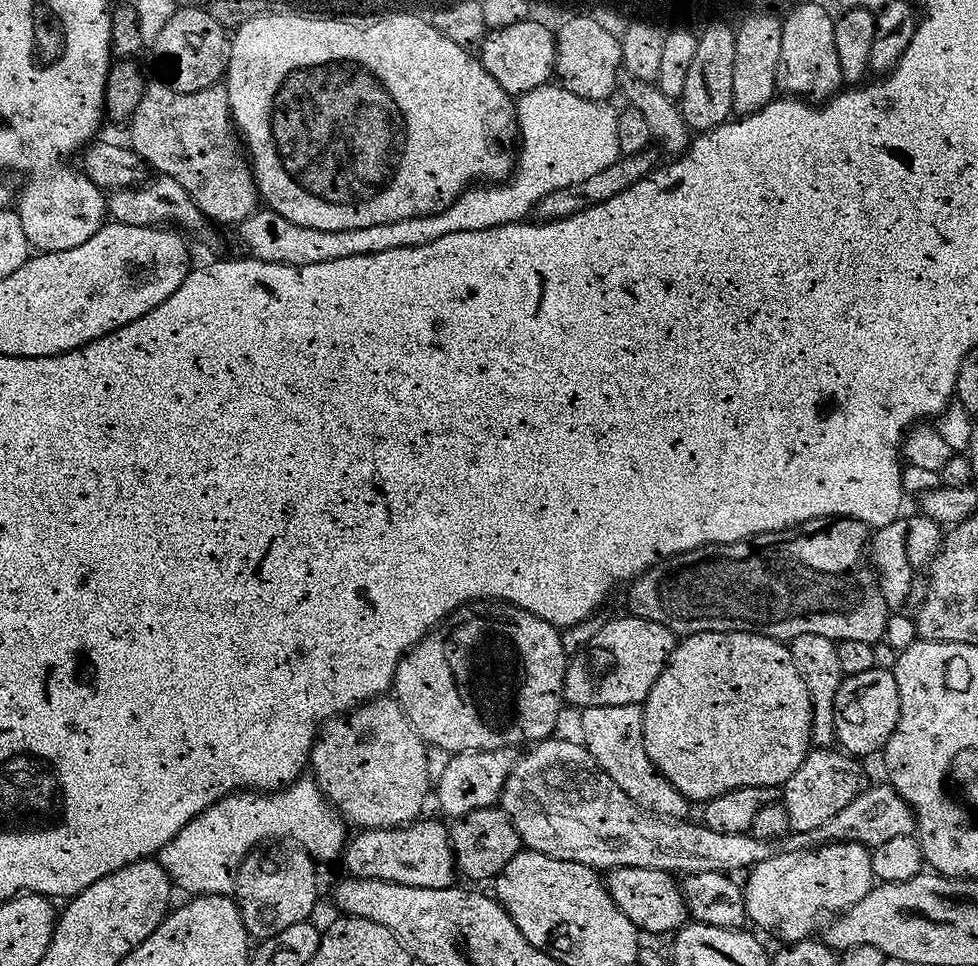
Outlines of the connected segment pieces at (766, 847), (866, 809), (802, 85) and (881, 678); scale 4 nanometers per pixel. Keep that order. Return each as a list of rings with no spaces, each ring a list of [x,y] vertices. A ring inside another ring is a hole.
[[[549,738],[533,743],[525,756],[521,755],[512,773],[506,778],[504,792],[498,804],[508,815],[510,822],[520,835],[521,845],[533,852],[541,852],[550,858],[582,862],[597,870],[611,870],[626,866],[642,866],[650,870],[662,870],[673,874],[694,872],[743,873],[753,864],[776,855],[778,848],[773,841],[754,838],[747,832],[742,834],[718,834],[702,822],[688,824],[687,819],[665,820],[640,808],[620,789],[618,782],[610,778],[594,762],[594,758],[583,743],[572,740]]]
[[[881,782],[873,788],[865,787],[850,802],[850,806],[842,806],[834,818],[829,818],[809,832],[789,831],[787,836],[778,841],[781,852],[793,852],[794,850],[806,850],[818,844],[830,844],[834,840],[853,840],[863,844],[871,850],[882,846],[882,842],[890,842],[890,838],[902,838],[911,836],[914,832],[914,809],[902,798],[902,794],[895,792],[891,784]]]
[[[800,4],[788,17],[786,15],[783,17],[780,26],[782,51],[778,53],[778,74],[776,75],[776,87],[781,93],[792,98],[803,98],[809,102],[823,102],[828,97],[836,95],[844,75],[842,66],[838,66],[838,49],[834,47],[835,25],[833,13],[828,13],[820,4]]]
[[[877,666],[870,670],[862,670],[862,674],[844,676],[838,686],[838,694],[834,694],[834,730],[835,743],[853,758],[868,756],[871,752],[879,753],[884,743],[890,738],[894,726],[898,722],[898,682],[887,667]]]

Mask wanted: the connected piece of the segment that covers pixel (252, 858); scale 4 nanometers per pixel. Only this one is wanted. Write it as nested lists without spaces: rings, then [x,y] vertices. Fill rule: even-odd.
[[[304,849],[284,852],[253,850],[236,871],[234,899],[251,939],[268,940],[288,926],[307,921],[318,898],[317,863]]]

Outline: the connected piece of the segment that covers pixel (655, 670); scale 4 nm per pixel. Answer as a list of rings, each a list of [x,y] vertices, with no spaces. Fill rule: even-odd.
[[[623,614],[608,620],[580,649],[576,657],[567,661],[564,670],[564,698],[576,710],[593,708],[594,706],[626,706],[627,704],[643,705],[650,694],[654,682],[658,682],[658,674],[666,666],[670,654],[676,649],[678,637],[662,622],[650,622],[650,618]]]

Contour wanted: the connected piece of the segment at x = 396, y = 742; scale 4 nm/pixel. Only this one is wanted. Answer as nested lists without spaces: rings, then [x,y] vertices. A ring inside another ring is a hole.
[[[377,698],[366,700],[363,704],[353,708],[347,714],[341,714],[324,721],[320,726],[320,731],[316,734],[316,741],[312,743],[312,755],[310,757],[310,772],[316,784],[324,791],[324,795],[331,801],[333,807],[349,825],[357,824],[357,829],[365,828],[399,828],[405,824],[411,824],[413,820],[421,815],[424,808],[424,799],[430,796],[430,777],[428,774],[428,748],[424,740],[414,730],[414,726],[406,718],[406,714],[400,708],[400,704],[394,698]]]

